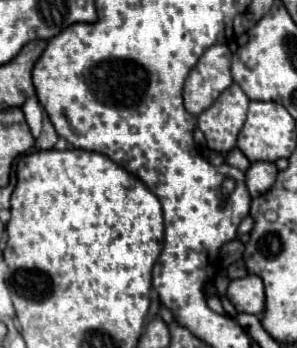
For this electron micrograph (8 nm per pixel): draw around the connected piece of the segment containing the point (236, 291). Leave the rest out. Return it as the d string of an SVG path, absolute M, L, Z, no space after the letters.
M258 275L234 279L226 291L230 303L240 313L260 315L264 311L264 285Z

